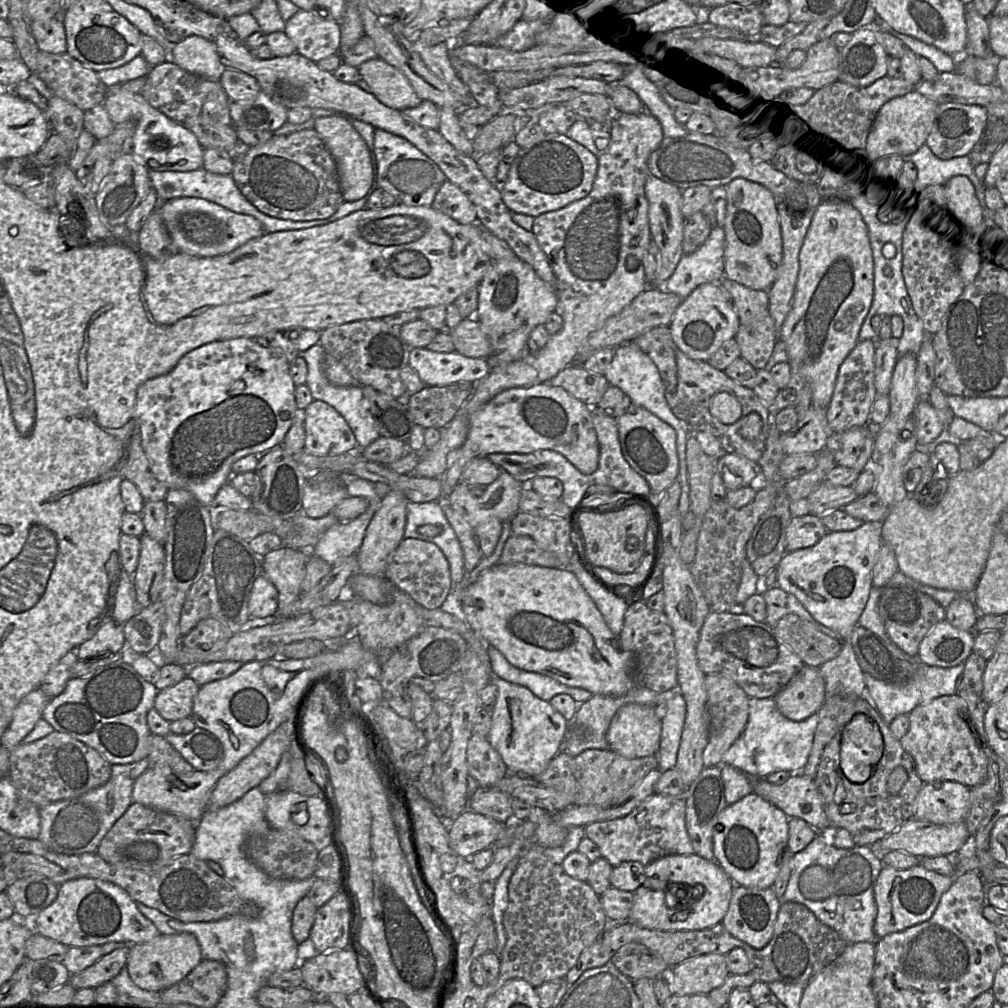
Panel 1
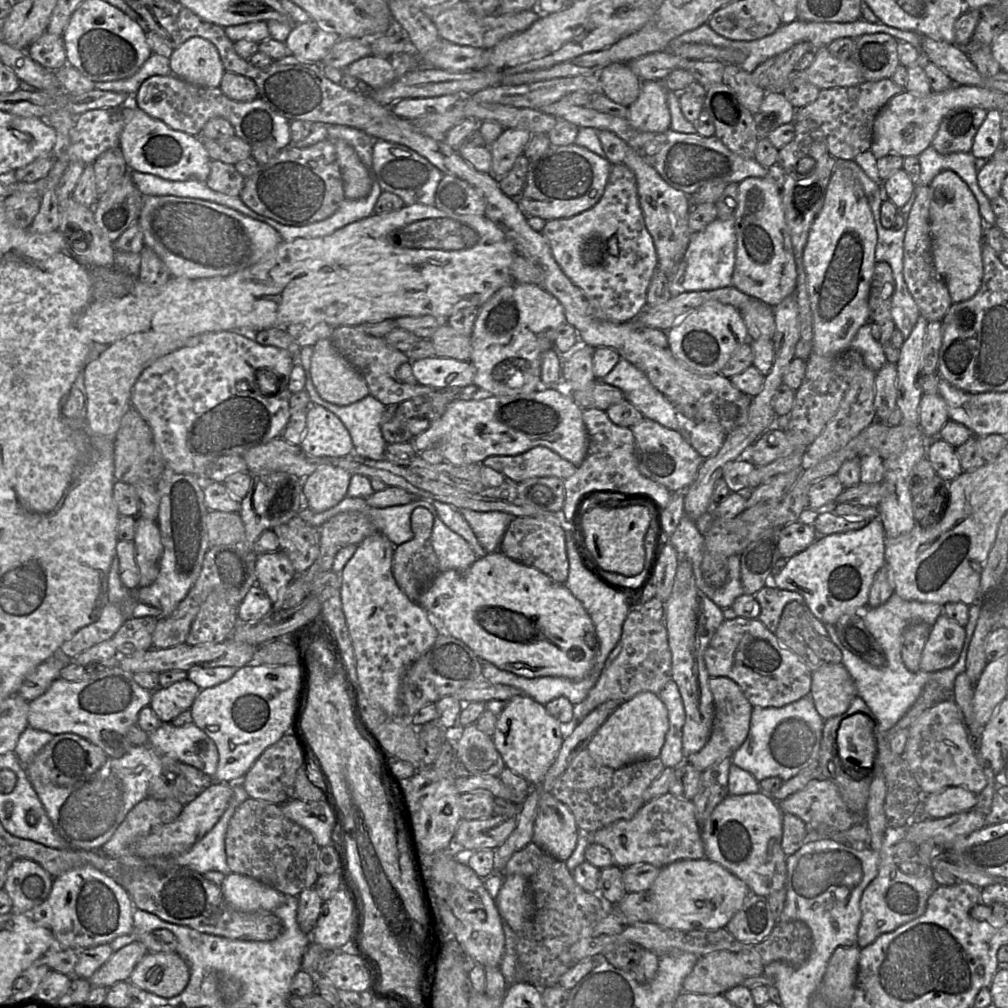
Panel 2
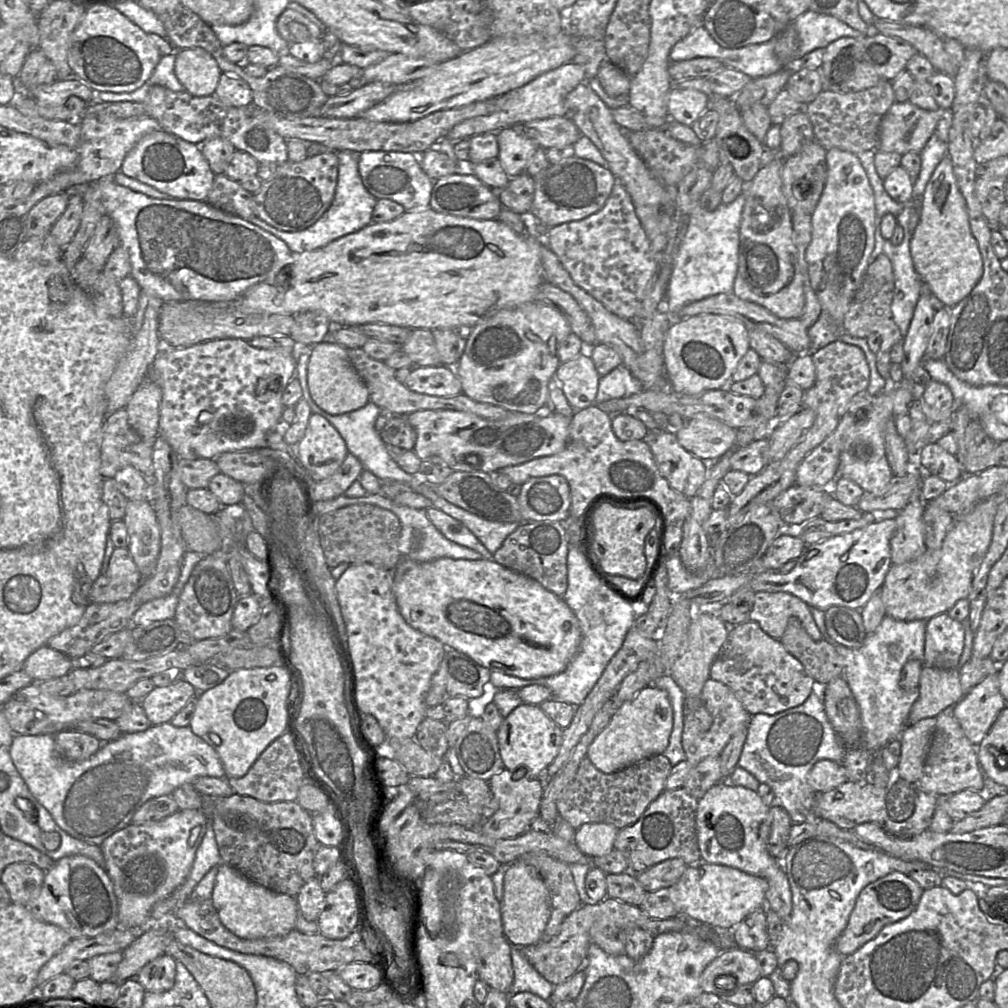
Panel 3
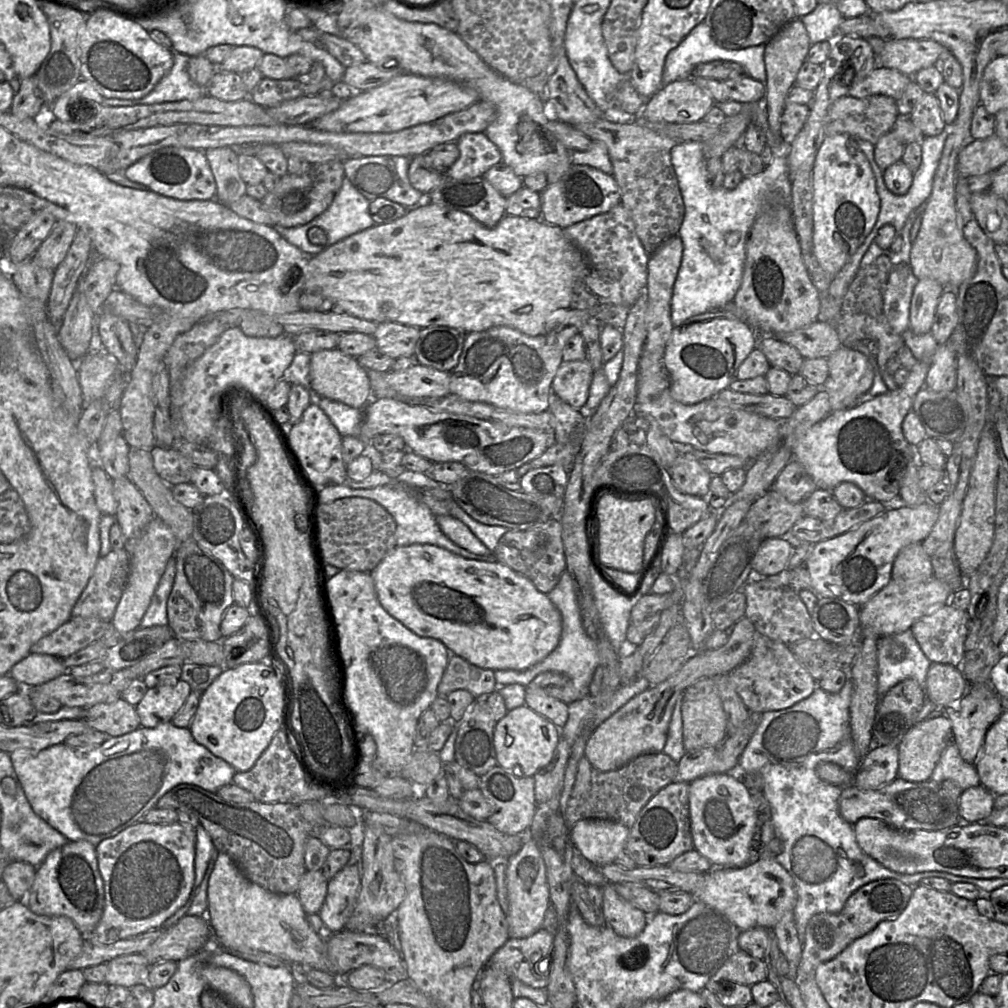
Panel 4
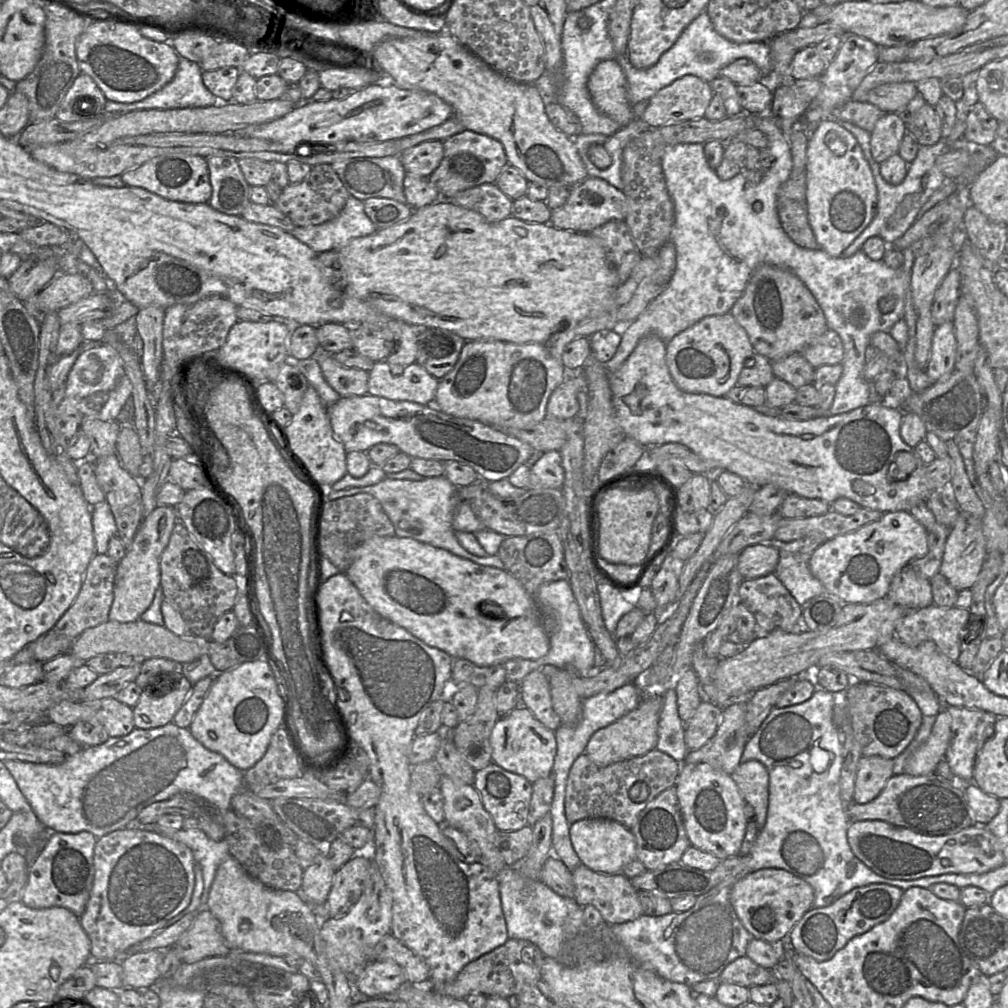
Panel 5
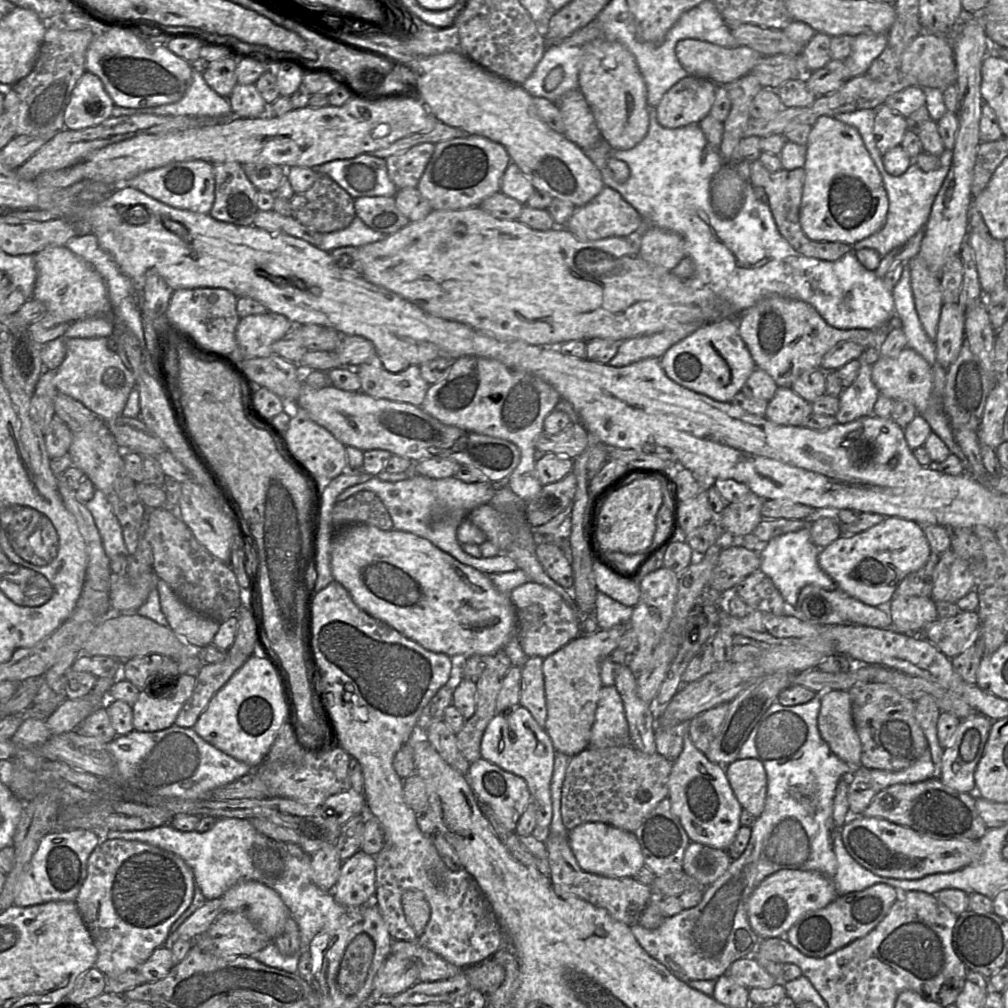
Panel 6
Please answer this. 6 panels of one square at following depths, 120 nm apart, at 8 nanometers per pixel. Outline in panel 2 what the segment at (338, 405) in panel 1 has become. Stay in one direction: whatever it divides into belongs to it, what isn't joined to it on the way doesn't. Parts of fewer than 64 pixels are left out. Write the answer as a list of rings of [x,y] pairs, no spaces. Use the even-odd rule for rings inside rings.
[[[305,346],[300,349],[298,357],[294,358],[294,363],[300,363],[305,370],[305,390],[309,394],[311,404],[317,404],[326,408],[330,412],[334,413],[343,422],[351,436],[354,453],[372,460],[384,459],[384,452],[387,444],[382,436],[381,425],[383,423],[384,410],[386,406],[370,394],[363,399],[346,406],[338,406],[323,400],[318,394],[310,374],[312,353],[313,346]]]

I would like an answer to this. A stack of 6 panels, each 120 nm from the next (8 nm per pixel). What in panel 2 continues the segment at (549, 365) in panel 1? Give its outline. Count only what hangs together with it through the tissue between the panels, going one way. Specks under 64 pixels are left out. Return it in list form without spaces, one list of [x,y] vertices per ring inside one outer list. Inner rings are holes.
[[[643,81],[638,98],[628,107],[626,120],[641,132],[661,133],[670,128],[667,89],[662,81]],[[623,164],[612,165],[605,191],[597,204],[570,218],[547,220],[541,233],[562,271],[583,291],[598,318],[625,323],[634,320],[647,306],[648,287],[658,266],[658,257],[639,204],[636,177],[630,168]]]

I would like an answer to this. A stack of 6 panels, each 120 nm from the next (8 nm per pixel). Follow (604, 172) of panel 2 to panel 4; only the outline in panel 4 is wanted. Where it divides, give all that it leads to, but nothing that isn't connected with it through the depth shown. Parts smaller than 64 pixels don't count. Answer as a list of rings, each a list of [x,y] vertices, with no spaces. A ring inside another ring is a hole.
[[[571,164],[566,173],[557,182],[548,184],[540,195],[542,219],[562,229],[604,214],[620,203],[620,191],[614,177],[587,165]]]

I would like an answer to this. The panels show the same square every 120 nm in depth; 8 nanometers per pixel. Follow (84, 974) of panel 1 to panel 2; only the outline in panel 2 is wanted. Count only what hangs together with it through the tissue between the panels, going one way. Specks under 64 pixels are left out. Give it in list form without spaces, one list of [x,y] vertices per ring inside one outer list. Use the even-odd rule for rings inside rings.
[[[134,941],[112,956],[87,980],[91,986],[110,988],[114,984],[127,981],[137,963],[148,953],[146,947],[139,941]]]

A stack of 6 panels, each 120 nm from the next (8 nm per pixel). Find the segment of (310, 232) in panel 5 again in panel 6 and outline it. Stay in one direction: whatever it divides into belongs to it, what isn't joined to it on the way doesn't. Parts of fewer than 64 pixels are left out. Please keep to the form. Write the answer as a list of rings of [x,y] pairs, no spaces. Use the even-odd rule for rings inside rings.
[[[355,216],[346,228],[322,233],[321,242],[317,247],[323,251],[331,252],[345,246],[360,247],[380,241],[385,236],[385,234],[371,229],[359,217]]]

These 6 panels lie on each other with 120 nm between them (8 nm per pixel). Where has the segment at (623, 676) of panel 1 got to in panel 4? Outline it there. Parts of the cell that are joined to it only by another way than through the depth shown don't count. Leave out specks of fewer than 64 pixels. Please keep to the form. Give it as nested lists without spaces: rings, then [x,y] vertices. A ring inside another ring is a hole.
[[[431,544],[396,546],[370,572],[382,607],[421,637],[441,641],[452,653],[492,670],[525,670],[547,657],[559,644],[560,611],[529,578],[501,562],[468,559]]]

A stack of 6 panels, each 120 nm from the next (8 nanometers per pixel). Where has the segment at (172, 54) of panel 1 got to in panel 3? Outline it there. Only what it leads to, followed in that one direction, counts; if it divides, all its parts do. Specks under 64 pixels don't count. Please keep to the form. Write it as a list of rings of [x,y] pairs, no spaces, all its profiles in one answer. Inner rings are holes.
[[[200,47],[177,50],[174,71],[185,91],[197,97],[213,95],[222,74],[214,57]]]

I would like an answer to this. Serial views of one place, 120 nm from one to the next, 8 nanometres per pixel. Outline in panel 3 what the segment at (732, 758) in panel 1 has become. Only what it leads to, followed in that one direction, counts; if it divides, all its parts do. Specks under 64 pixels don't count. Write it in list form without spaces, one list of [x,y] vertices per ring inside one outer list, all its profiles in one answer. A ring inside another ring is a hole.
[[[822,687],[816,688],[801,705],[775,715],[752,715],[737,761],[737,766],[772,789],[775,803],[787,811],[793,823],[821,819],[811,812],[812,798],[816,793],[808,784],[808,773],[818,760],[827,759],[841,764],[848,750],[827,718]]]

